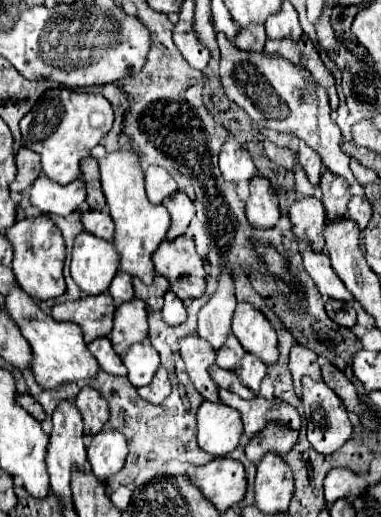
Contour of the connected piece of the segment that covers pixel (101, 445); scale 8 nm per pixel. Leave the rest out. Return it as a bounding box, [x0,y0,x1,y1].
[88,428,126,482]

